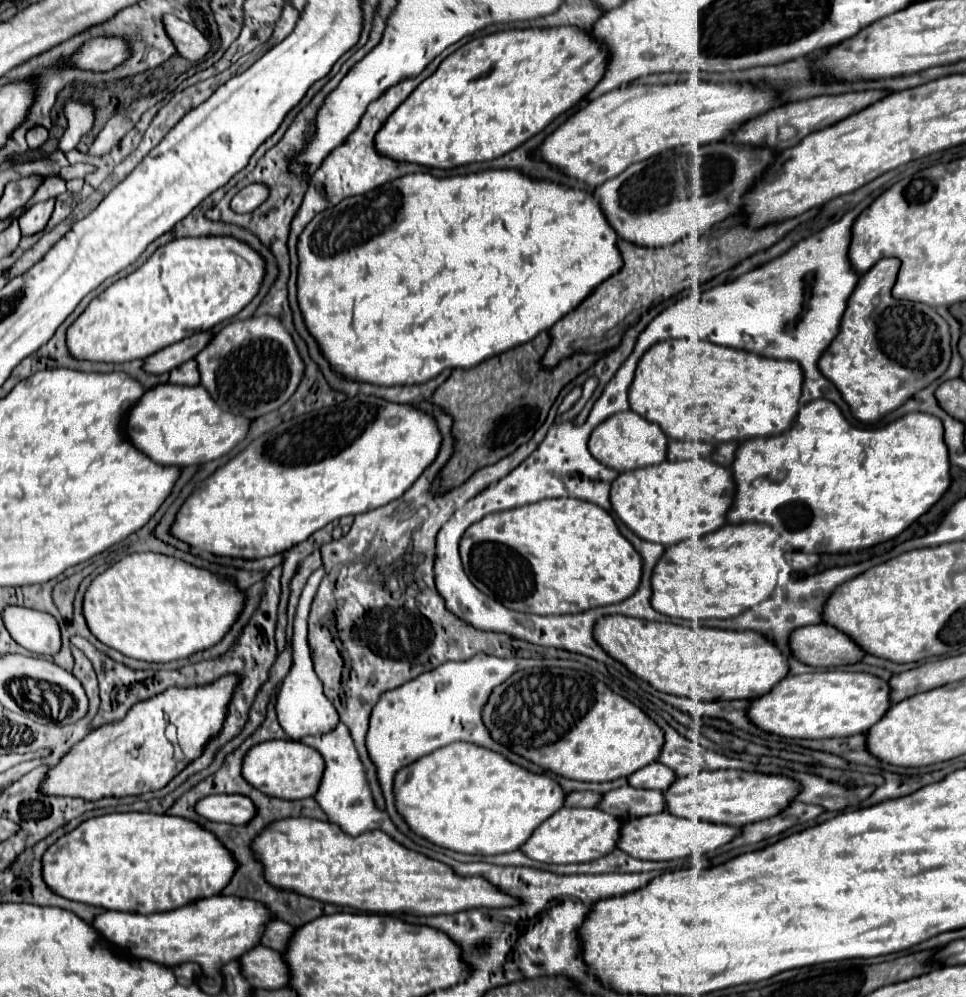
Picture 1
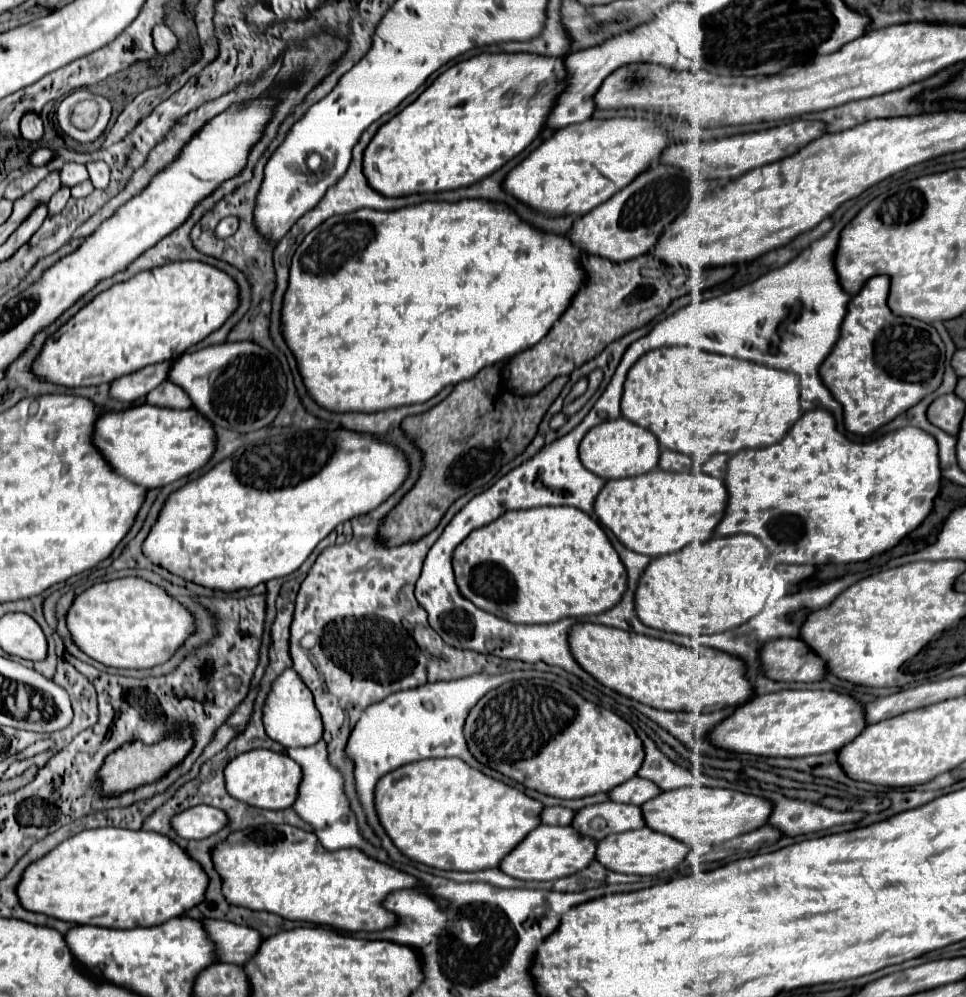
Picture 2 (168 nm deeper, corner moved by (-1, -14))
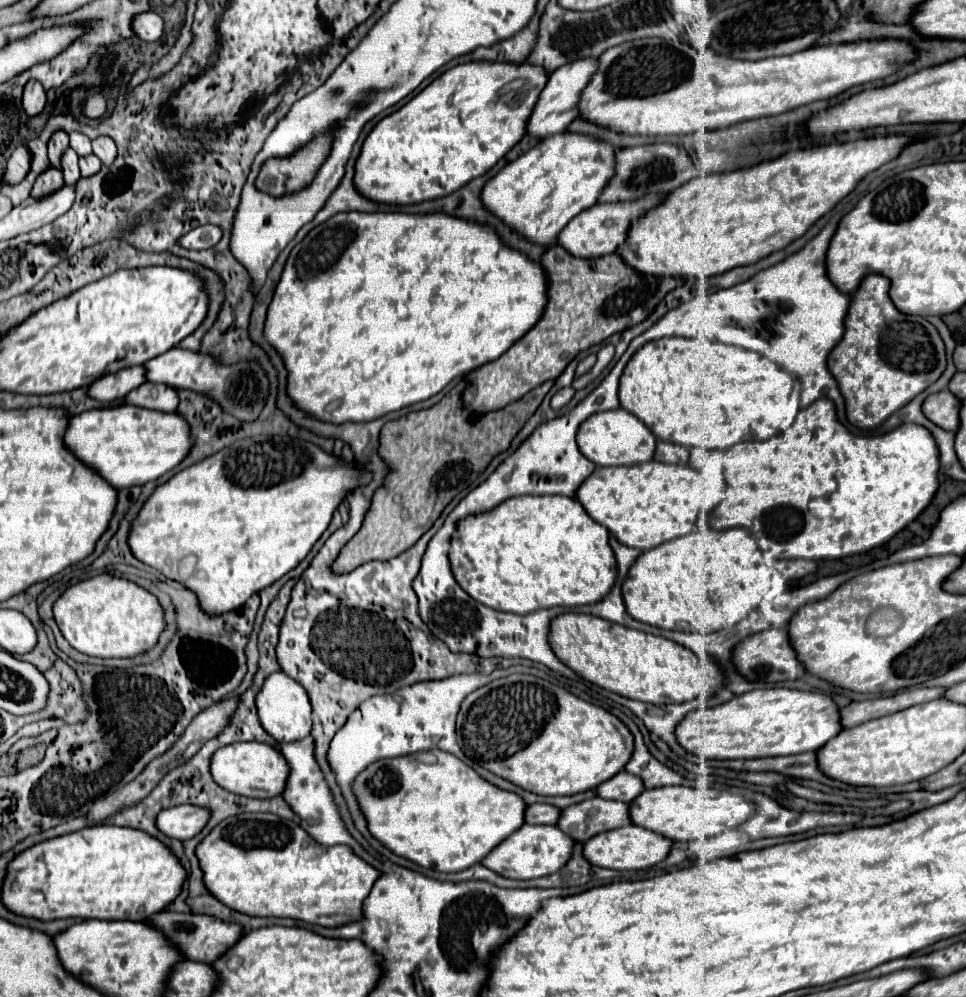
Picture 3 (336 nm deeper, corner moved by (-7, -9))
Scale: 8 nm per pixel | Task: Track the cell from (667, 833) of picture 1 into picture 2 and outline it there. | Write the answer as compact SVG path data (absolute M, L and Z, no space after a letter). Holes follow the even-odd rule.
M640 828L640 830L628 830L622 834L610 834L606 840L598 842L596 860L604 864L612 872L622 874L638 874L638 876L654 876L664 870L676 868L688 854L692 846L686 842L680 842L668 834L656 832L652 828Z

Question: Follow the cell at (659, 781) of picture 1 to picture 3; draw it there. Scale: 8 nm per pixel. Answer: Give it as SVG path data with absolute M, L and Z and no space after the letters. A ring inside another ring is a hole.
M620 771L612 781L604 781L604 785L594 789L594 793L602 799L614 799L624 803L630 803L642 791L644 791L642 781L636 775L630 775L626 771Z

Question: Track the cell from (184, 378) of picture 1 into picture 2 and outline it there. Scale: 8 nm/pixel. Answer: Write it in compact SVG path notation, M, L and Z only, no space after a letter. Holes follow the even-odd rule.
M170 380L162 382L162 386L158 386L156 390L152 390L146 396L146 402L148 404L154 404L154 406L178 408L178 410L184 410L184 408L190 408L192 406L190 396L180 386L174 386Z

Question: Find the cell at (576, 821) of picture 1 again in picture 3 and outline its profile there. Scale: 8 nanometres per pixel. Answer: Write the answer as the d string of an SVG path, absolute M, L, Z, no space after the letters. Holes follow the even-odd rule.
M522 825L520 831L514 831L512 837L504 839L496 853L490 853L490 857L482 861L484 867L490 871L510 877L510 879L536 879L536 877L546 877L562 869L572 853L574 841L562 833L556 825Z

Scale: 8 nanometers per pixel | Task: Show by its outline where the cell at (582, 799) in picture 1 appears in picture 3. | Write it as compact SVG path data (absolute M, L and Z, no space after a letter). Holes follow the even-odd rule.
M534 803L528 805L524 811L524 823L530 825L556 825L560 815L560 809L554 805L544 805L544 803Z

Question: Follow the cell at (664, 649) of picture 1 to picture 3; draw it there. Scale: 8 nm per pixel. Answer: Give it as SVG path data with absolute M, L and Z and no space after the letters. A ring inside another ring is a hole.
M564 613L554 617L548 641L556 657L578 677L628 699L644 703L684 703L694 697L712 697L724 685L724 675L712 659L700 663L692 651L674 641L628 629L594 615Z

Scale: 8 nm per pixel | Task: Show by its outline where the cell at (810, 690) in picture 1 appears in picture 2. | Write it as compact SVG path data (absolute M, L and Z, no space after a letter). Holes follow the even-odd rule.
M780 690L774 694L754 696L746 706L736 708L732 716L722 720L710 734L712 744L722 746L740 754L758 754L758 756L810 756L816 750L838 752L842 746L852 742L866 728L866 712L864 706L848 694L832 692L832 690Z

